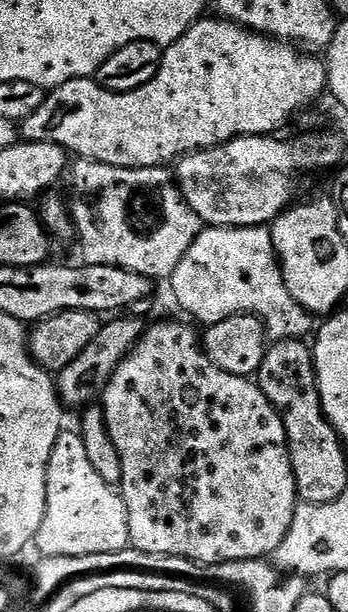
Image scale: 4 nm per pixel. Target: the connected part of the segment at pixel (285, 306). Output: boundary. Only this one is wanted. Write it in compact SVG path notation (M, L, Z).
M209 226L202 229L170 276L169 283L178 304L194 317L191 317L194 321L199 320L205 326L217 324L237 315L255 315L265 325L265 335L270 343L306 339L307 334L310 335L315 328L312 313L295 302L295 298L287 290L281 264L274 250L272 231L265 226L245 228Z

